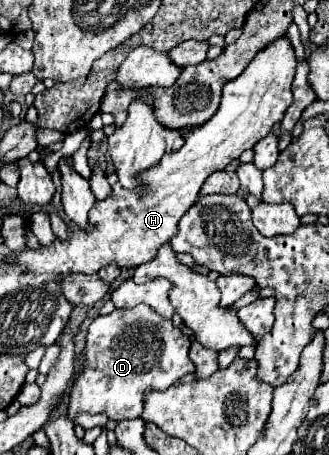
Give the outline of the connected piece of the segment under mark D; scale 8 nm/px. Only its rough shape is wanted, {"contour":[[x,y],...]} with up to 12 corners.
{"contour":[[148,305],[96,317],[68,417],[136,419],[194,373],[190,339]]}

